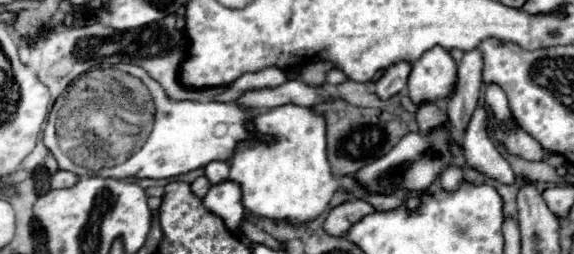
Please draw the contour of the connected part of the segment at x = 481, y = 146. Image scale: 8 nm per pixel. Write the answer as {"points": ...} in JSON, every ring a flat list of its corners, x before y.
{"points":[[477,106,473,112,473,118,467,124,467,130,461,138,463,148,463,160,469,168,497,180,503,184,511,184,515,180,515,174,507,162,503,162,503,156,499,154,495,142,489,136,489,118,487,108]]}

